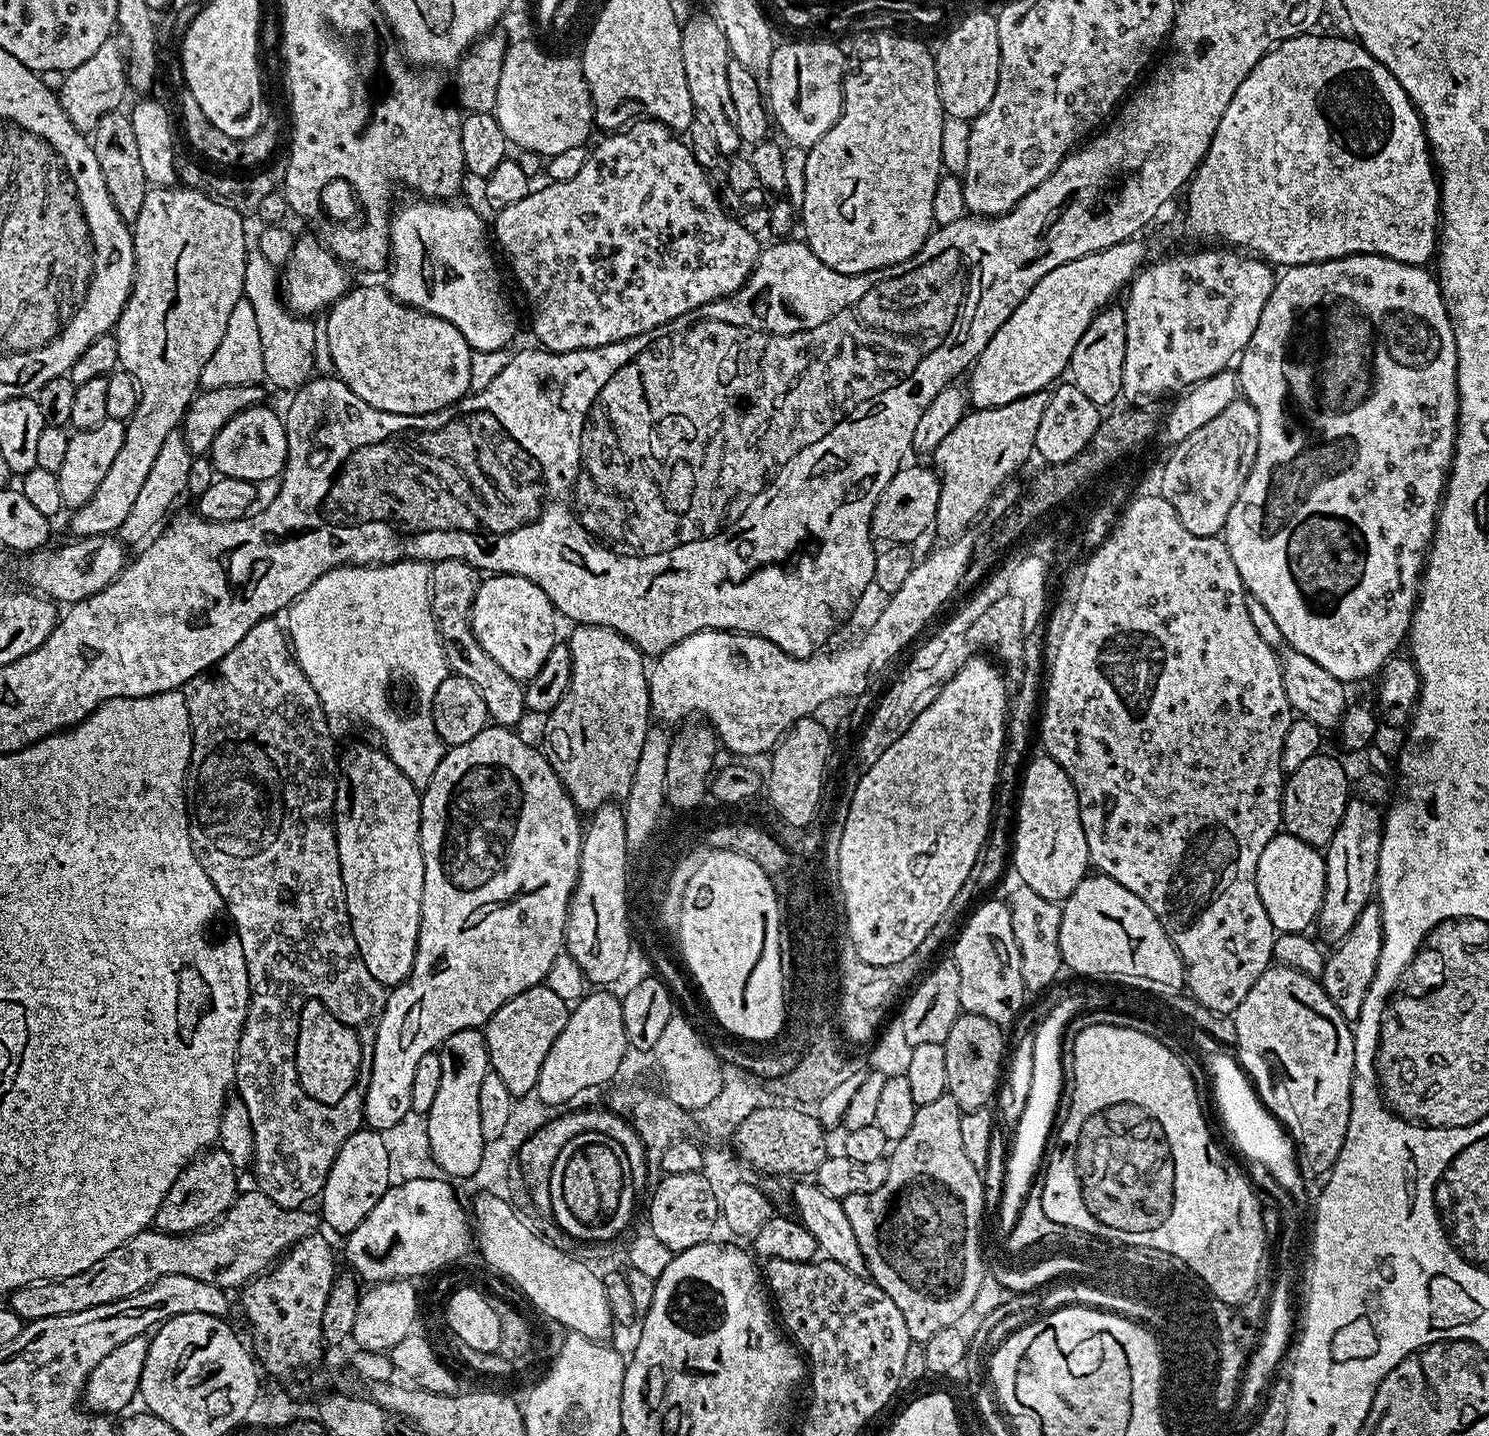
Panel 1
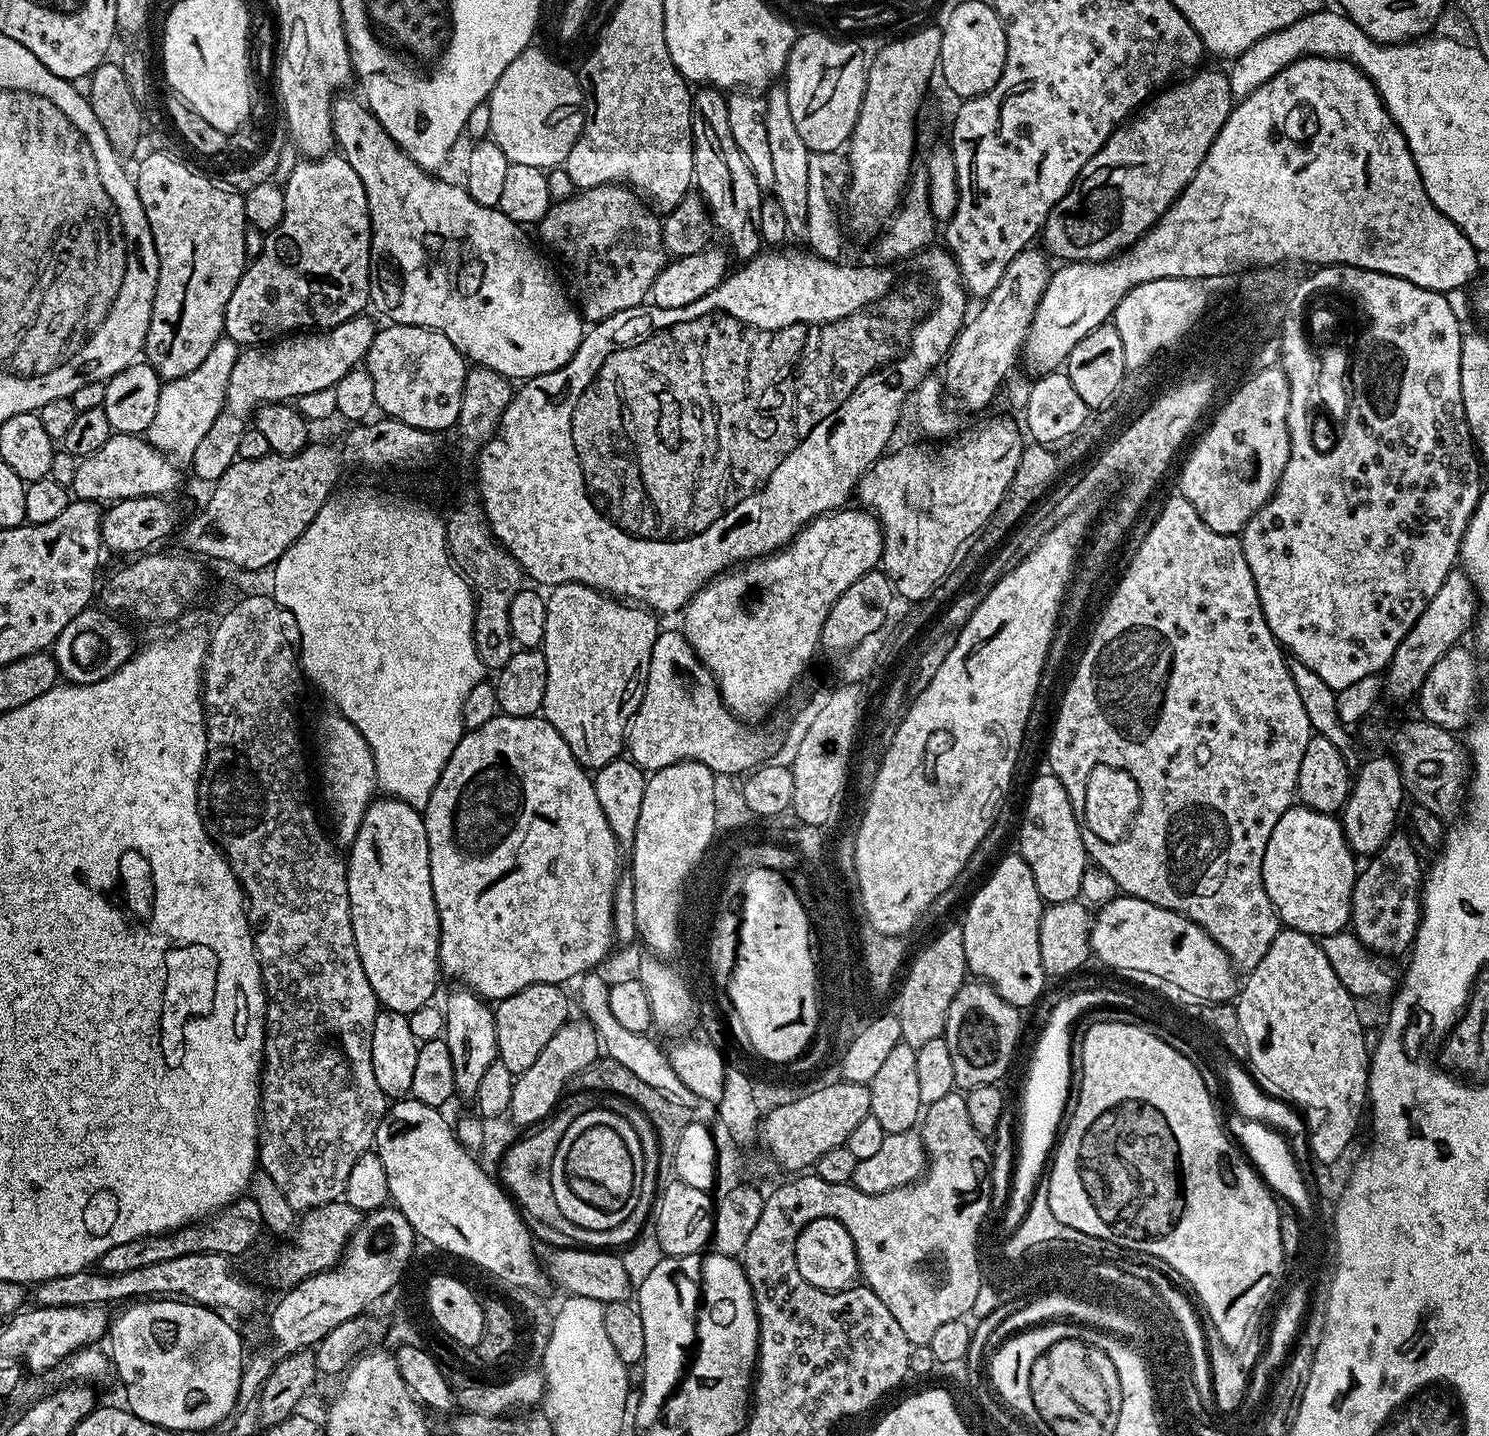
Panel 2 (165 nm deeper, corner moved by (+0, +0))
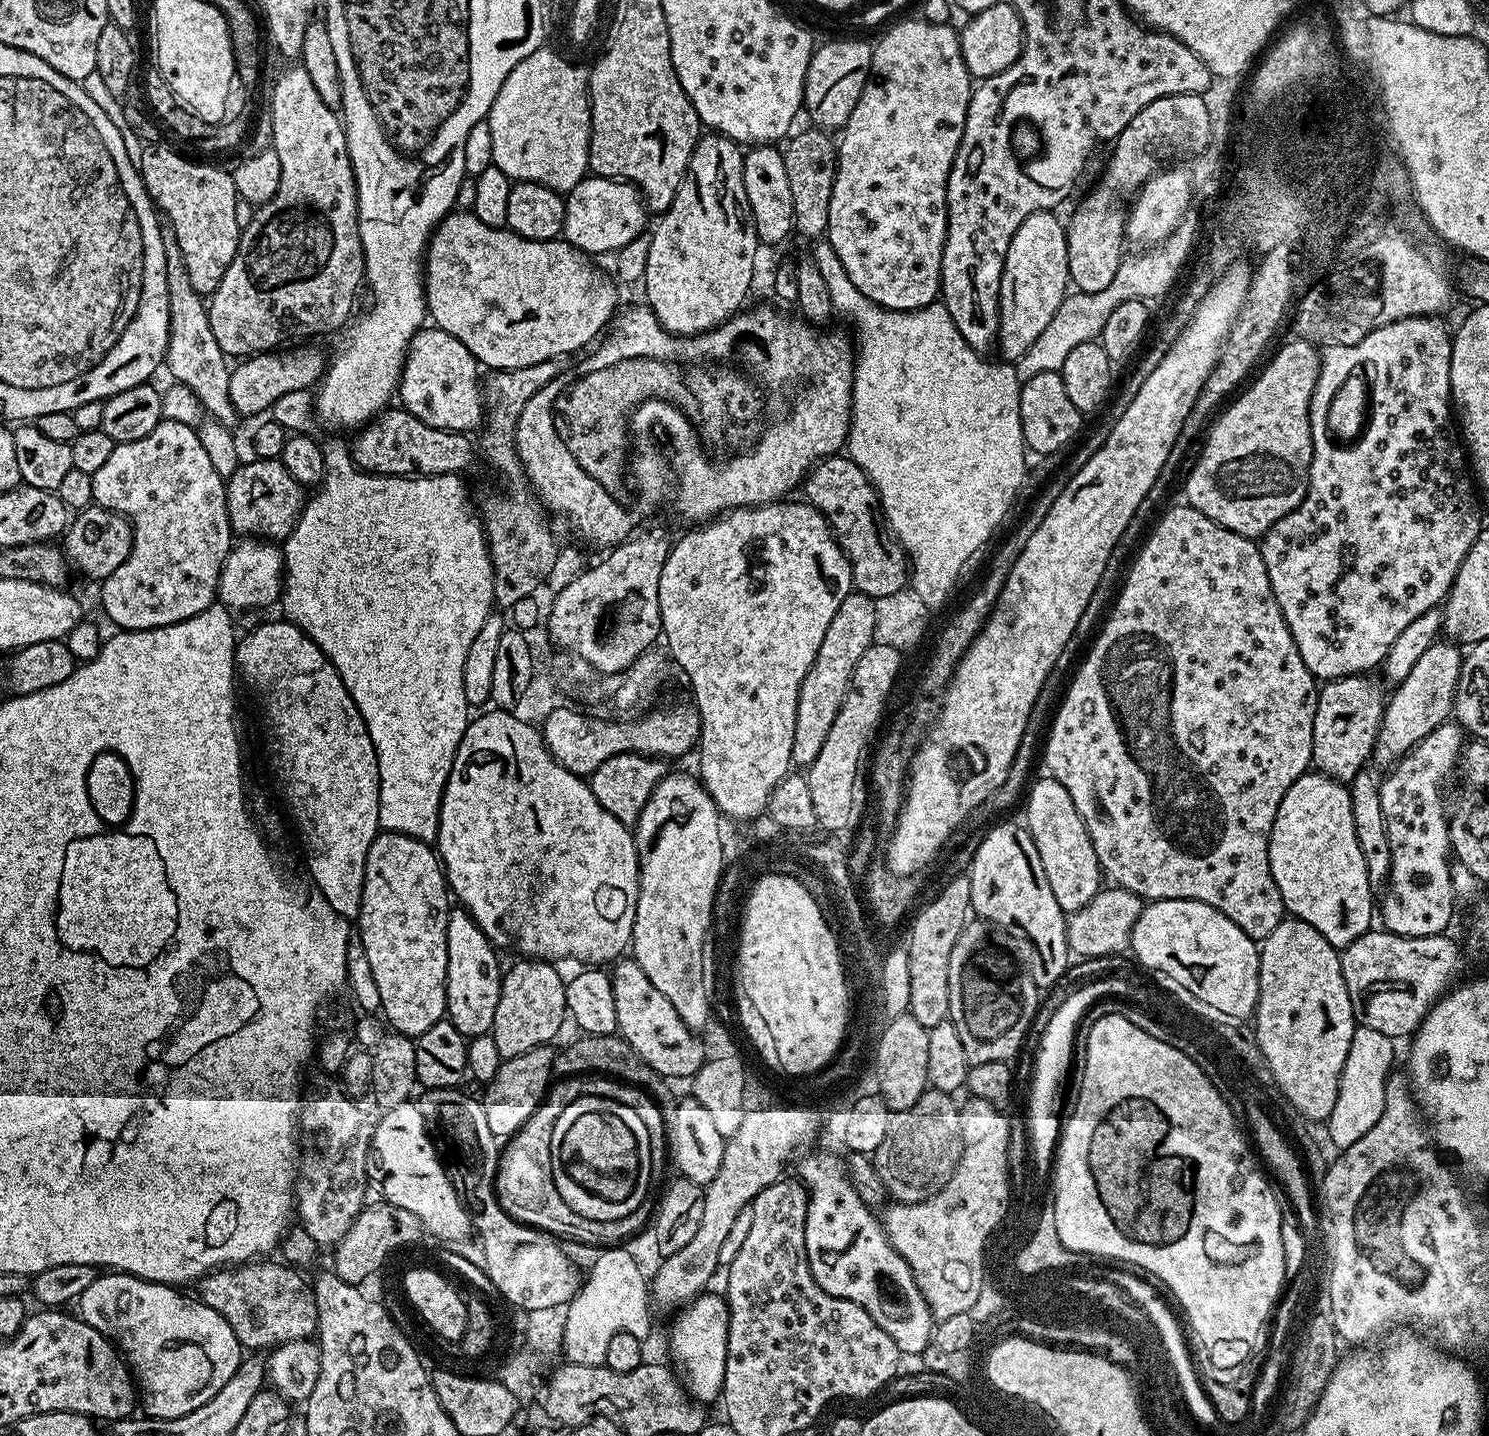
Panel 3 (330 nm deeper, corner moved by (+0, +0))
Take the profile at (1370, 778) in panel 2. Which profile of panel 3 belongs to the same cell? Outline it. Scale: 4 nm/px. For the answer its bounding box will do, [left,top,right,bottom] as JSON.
[1371,642,1464,770]

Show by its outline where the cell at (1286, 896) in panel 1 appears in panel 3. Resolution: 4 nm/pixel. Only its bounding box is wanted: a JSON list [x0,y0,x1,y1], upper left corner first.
[1268,770,1374,950]

